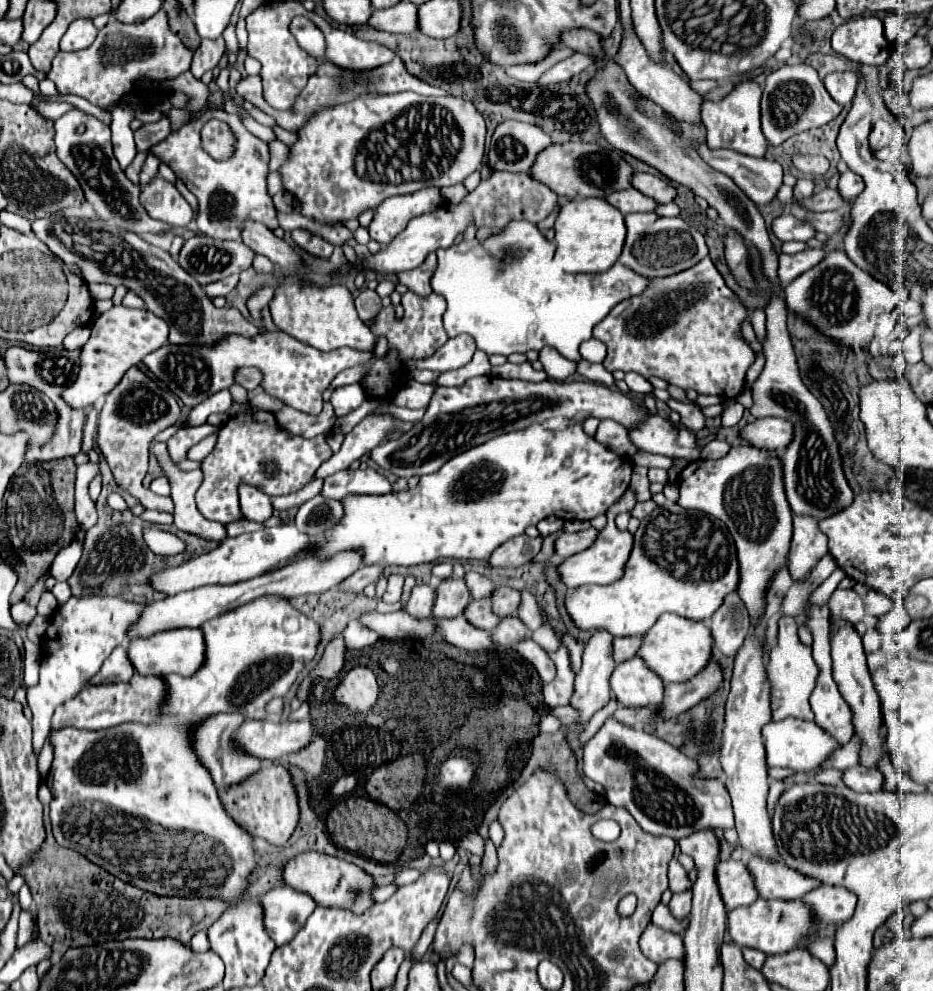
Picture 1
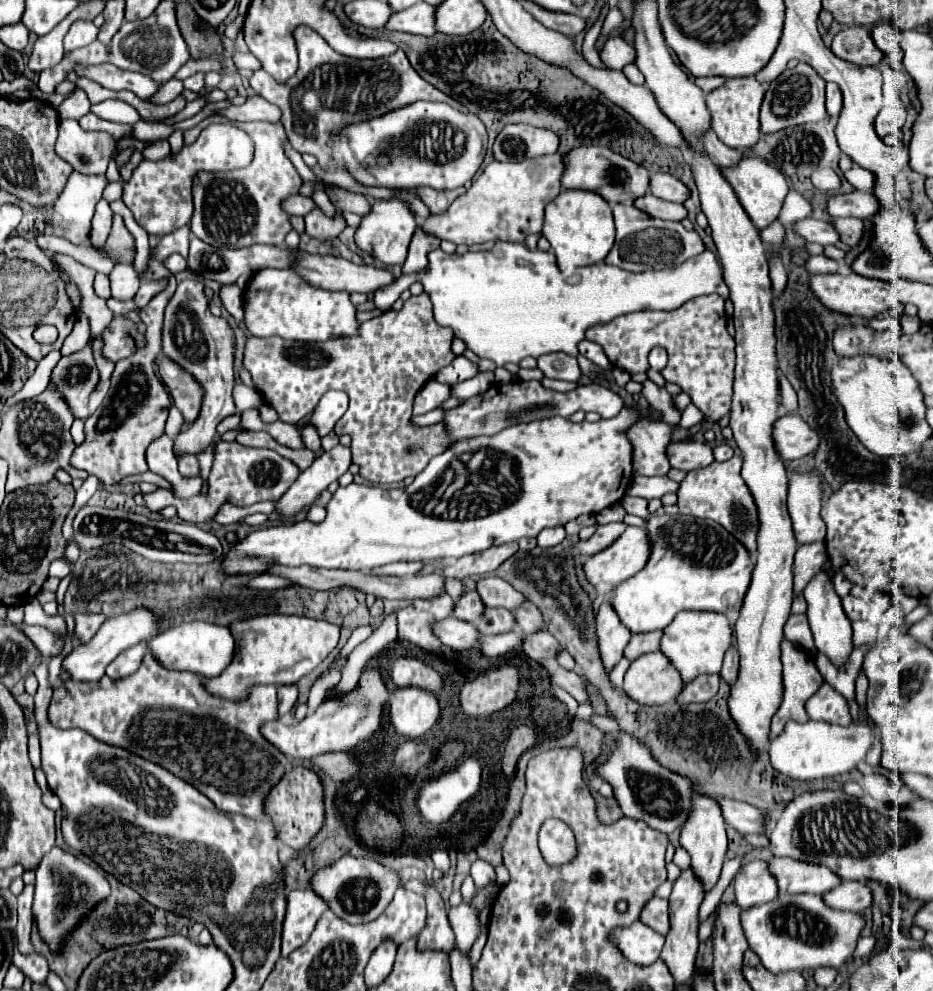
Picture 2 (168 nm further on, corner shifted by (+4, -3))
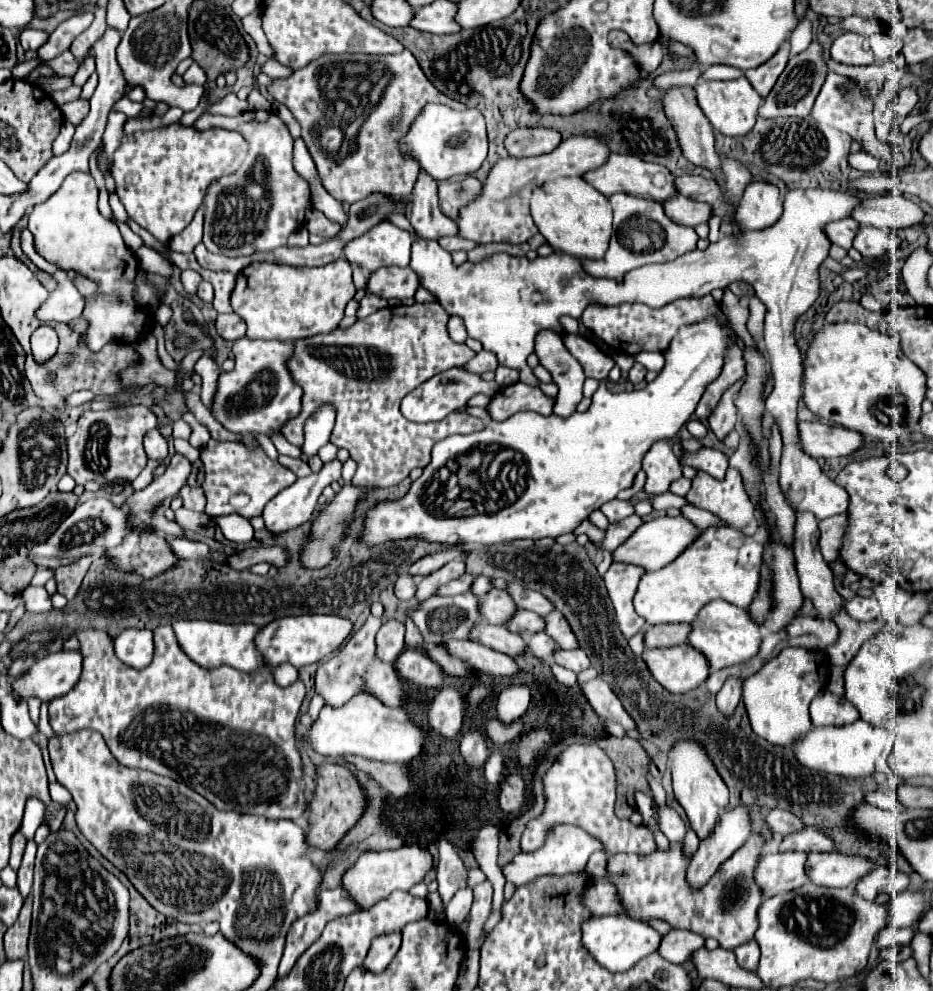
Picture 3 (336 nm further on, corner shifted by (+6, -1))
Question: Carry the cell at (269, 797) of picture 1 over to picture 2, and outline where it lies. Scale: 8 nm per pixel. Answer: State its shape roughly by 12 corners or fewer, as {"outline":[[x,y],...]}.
{"outline":[[295,766],[271,790],[279,840],[303,850],[325,822],[323,782]]}

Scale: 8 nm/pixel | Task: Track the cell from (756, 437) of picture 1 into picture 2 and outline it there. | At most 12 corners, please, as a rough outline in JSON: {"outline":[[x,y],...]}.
{"outline":[[797,414],[781,416],[773,438],[783,460],[813,454],[821,436]]}

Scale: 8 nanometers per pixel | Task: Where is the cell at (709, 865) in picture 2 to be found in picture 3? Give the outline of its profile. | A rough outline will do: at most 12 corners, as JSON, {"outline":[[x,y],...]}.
{"outline":[[699,744],[669,752],[673,790],[691,830],[705,840],[729,792]]}

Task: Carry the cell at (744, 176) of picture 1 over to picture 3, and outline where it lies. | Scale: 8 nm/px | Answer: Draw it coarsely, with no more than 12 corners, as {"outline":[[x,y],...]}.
{"outline":[[773,182],[747,184],[737,206],[743,230],[763,230],[783,214]]}

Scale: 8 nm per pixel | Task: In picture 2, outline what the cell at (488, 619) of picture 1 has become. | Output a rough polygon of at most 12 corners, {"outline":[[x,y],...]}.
{"outline":[[487,608],[477,624],[481,634],[515,628],[513,612]]}

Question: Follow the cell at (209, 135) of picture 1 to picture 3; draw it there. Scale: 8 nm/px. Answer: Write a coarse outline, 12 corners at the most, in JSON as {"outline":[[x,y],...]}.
{"outline":[[173,124],[123,136],[113,162],[131,220],[167,242],[249,144]]}

